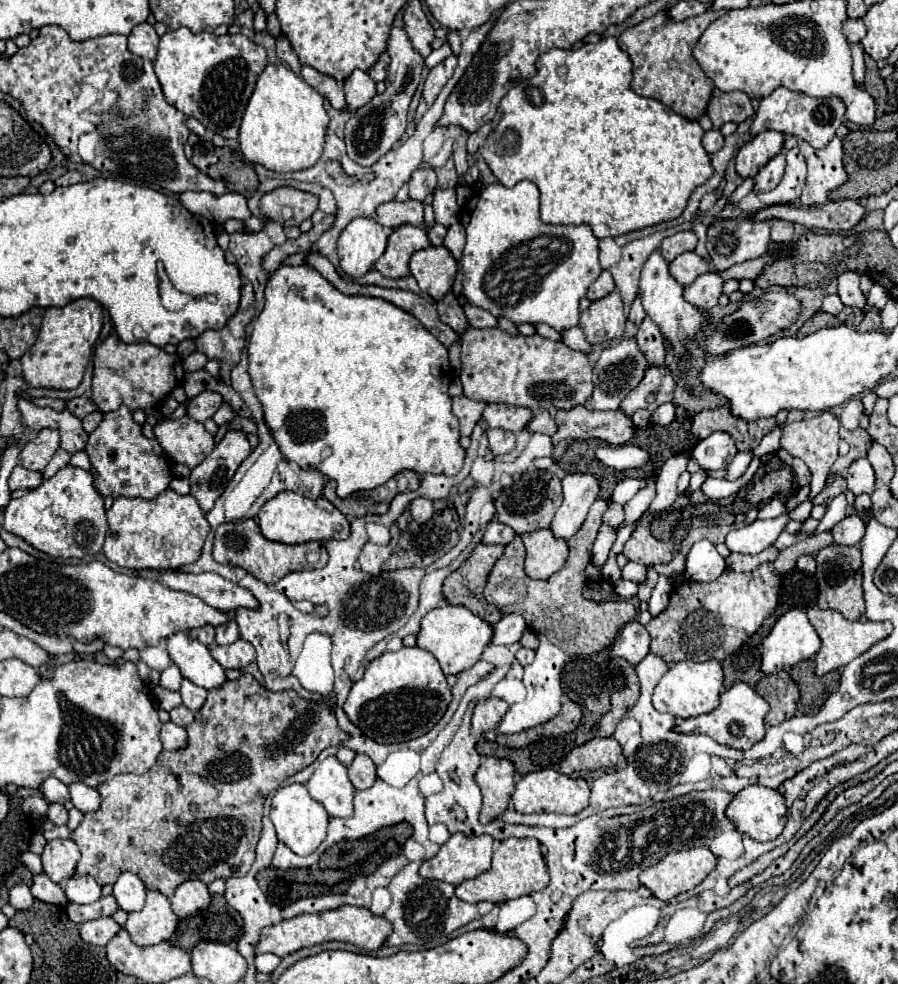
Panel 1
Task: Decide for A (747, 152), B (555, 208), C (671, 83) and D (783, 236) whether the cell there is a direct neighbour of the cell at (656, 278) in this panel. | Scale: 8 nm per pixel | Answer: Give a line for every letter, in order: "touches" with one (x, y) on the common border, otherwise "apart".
A: apart
B: apart
C: apart
D: apart

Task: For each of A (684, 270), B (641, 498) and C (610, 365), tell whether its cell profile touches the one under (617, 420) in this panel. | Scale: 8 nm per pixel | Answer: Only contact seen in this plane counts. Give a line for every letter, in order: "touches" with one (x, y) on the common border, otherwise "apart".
A: apart
B: apart
C: touches (600, 410)

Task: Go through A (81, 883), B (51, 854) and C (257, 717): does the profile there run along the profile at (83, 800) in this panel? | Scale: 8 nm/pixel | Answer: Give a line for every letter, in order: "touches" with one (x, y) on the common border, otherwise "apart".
A: apart
B: apart
C: touches (100, 802)

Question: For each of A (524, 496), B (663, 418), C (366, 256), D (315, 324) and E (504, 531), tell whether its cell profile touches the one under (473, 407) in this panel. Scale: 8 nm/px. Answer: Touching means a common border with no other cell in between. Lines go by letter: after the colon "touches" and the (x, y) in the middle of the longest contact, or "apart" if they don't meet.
A: apart
B: apart
C: apart
D: touches (455, 416)
E: apart

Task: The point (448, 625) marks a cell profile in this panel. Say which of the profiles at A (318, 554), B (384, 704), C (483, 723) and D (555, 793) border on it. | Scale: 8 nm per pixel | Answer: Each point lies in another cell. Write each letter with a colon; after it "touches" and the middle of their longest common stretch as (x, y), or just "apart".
A: apart
B: touches (434, 657)
C: apart
D: apart

